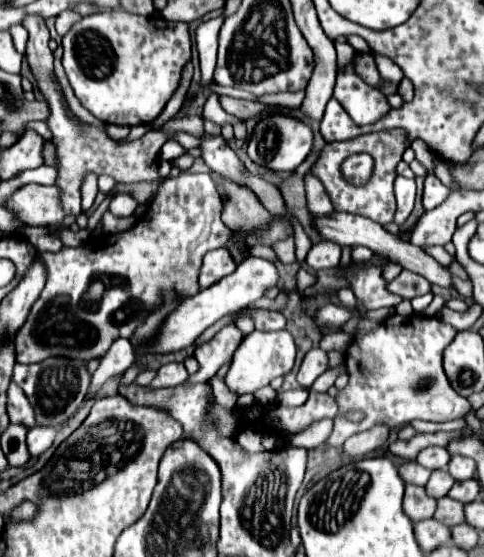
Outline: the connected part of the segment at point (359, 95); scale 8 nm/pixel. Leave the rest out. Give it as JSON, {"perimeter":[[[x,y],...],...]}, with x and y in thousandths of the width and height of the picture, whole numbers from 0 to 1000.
{"perimeter":[[[717,113],[709,124],[696,127],[696,153],[688,174],[713,192],[713,199],[729,210],[742,224],[762,224],[787,214],[808,192],[795,178],[795,171],[758,153],[738,131],[733,113]]]}

